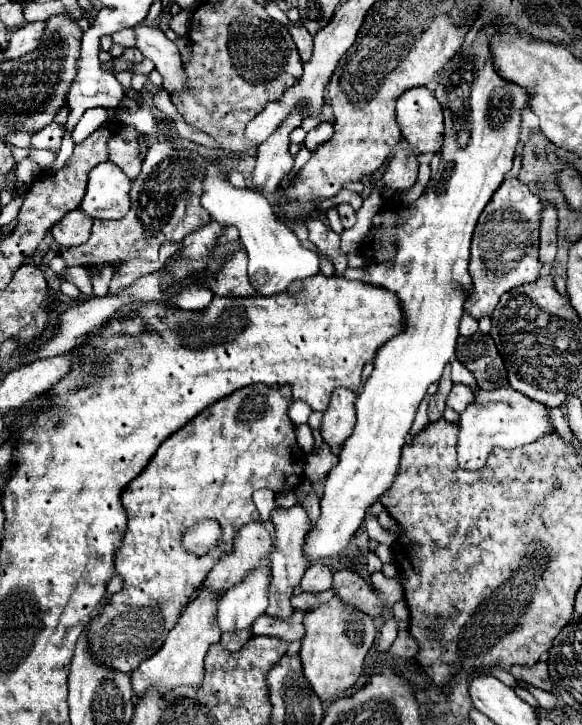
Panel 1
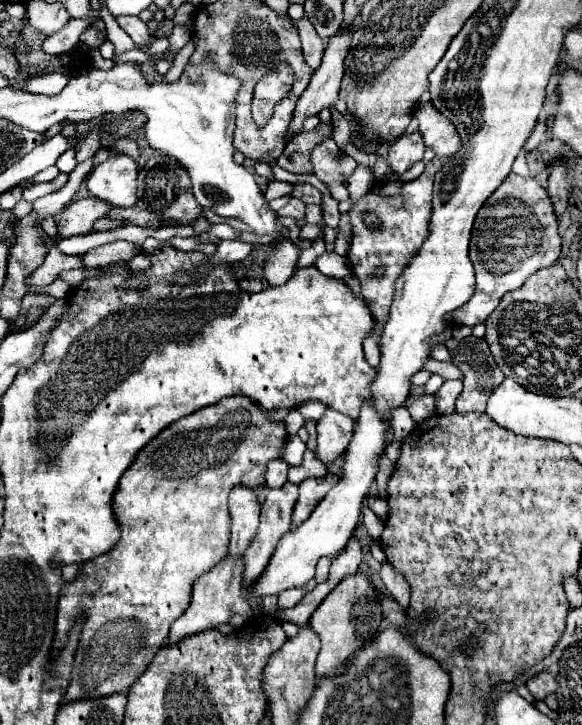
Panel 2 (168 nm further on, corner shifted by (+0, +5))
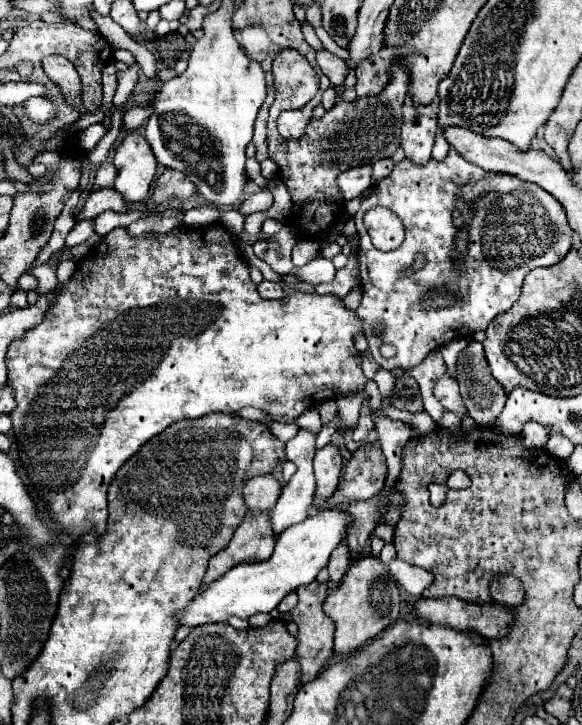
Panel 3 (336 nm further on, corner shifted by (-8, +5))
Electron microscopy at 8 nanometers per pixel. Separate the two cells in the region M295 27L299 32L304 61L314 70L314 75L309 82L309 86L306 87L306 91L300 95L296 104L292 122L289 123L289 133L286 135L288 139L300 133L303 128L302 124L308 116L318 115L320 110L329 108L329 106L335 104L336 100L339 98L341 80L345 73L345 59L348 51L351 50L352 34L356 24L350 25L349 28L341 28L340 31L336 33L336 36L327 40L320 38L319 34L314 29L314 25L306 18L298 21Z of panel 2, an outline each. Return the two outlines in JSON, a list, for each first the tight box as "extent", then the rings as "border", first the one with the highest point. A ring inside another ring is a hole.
[{"extent":[295,18,326,71],"border":[[[306,18],[298,21],[295,27],[299,32],[304,61],[315,71],[321,65],[326,49],[326,40],[320,38],[314,29],[314,25]]]},{"extent":[286,24,356,139],"border":[[[356,24],[350,25],[349,28],[341,28],[340,31],[336,33],[336,36],[326,40],[326,49],[321,65],[314,71],[314,75],[309,82],[309,86],[306,87],[306,91],[300,95],[292,122],[289,123],[289,133],[287,133],[286,138],[290,139],[295,137],[296,134],[302,130],[302,124],[308,116],[318,115],[320,110],[329,108],[329,106],[335,104],[339,98],[341,80],[345,73],[345,59],[348,51],[351,50],[352,34],[355,27]]]}]

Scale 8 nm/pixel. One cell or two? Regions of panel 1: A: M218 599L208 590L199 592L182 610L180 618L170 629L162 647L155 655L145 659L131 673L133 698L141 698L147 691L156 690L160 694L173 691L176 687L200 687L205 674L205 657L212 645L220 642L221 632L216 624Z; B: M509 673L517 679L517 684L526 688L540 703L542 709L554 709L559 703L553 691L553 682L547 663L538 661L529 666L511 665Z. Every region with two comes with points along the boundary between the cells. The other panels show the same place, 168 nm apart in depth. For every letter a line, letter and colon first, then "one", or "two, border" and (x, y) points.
A: one
B: two, border (517, 680), (521, 679), (530, 685), (546, 691), (552, 691)

